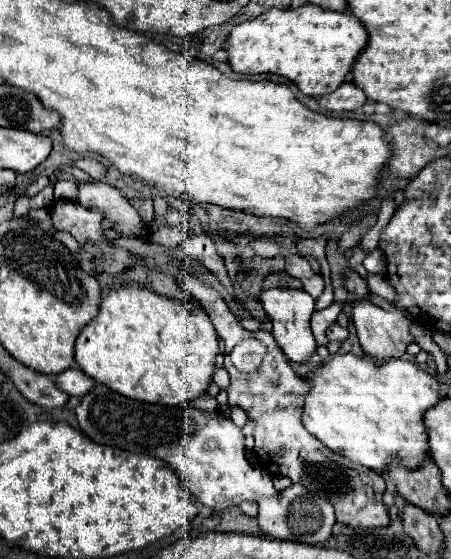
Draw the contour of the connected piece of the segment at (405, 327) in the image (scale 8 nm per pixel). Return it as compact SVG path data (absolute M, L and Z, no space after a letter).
M357 302L353 306L353 322L355 322L355 328L357 328L357 336L359 336L359 344L365 352L365 356L371 356L377 360L377 364L383 364L387 360L393 360L393 358L401 358L407 350L407 346L411 342L415 342L415 338L411 336L409 332L409 326L411 326L411 318L407 312L403 310L391 310L391 312L385 312L377 306L373 306L371 302Z

